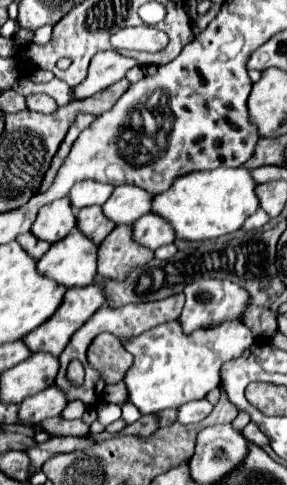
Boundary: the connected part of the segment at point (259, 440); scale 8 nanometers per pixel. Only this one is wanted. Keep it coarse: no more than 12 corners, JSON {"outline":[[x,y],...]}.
{"outline":[[249,422],[243,430],[247,440],[255,442],[257,446],[269,444],[267,436]]}

